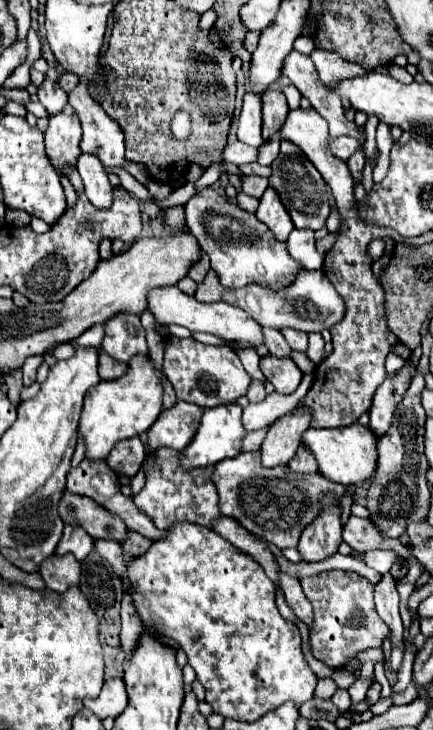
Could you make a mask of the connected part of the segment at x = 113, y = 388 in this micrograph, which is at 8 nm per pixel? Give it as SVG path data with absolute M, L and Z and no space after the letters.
M148 354L134 356L122 378L100 382L86 392L80 432L86 440L88 458L106 458L118 440L126 440L146 432L162 412L162 376L154 368Z

